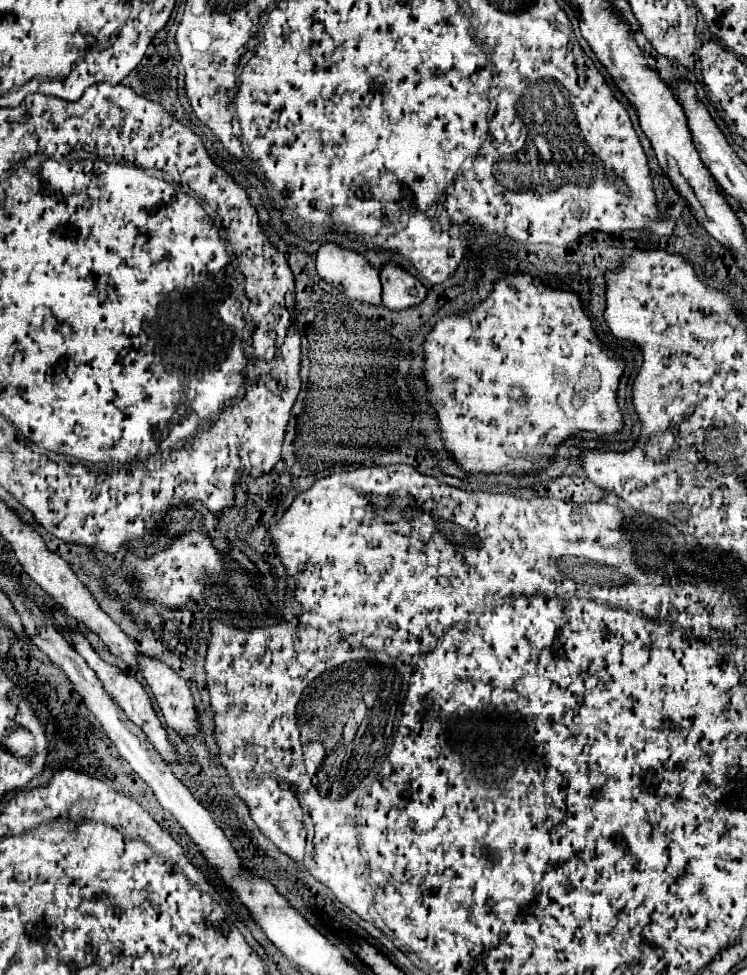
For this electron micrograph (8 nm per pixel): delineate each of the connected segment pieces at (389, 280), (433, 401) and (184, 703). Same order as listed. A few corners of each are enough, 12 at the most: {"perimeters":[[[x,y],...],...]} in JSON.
{"perimeters":[[[399,264],[381,268],[383,304],[411,308],[427,288]],[[511,272],[425,336],[467,474],[615,436],[625,360],[577,292]],[[157,658],[137,664],[167,726],[197,734],[187,682]]]}

